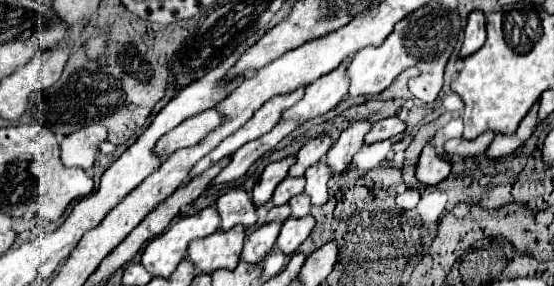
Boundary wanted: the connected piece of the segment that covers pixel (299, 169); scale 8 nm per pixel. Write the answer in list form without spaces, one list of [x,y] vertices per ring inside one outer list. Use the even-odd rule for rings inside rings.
[[[320,135],[320,137],[316,137],[316,139],[308,141],[308,143],[298,151],[296,163],[290,167],[290,175],[292,175],[292,177],[302,177],[310,165],[314,165],[316,161],[320,161],[320,159],[328,153],[330,145],[332,145],[332,139],[326,137],[326,135]]]

